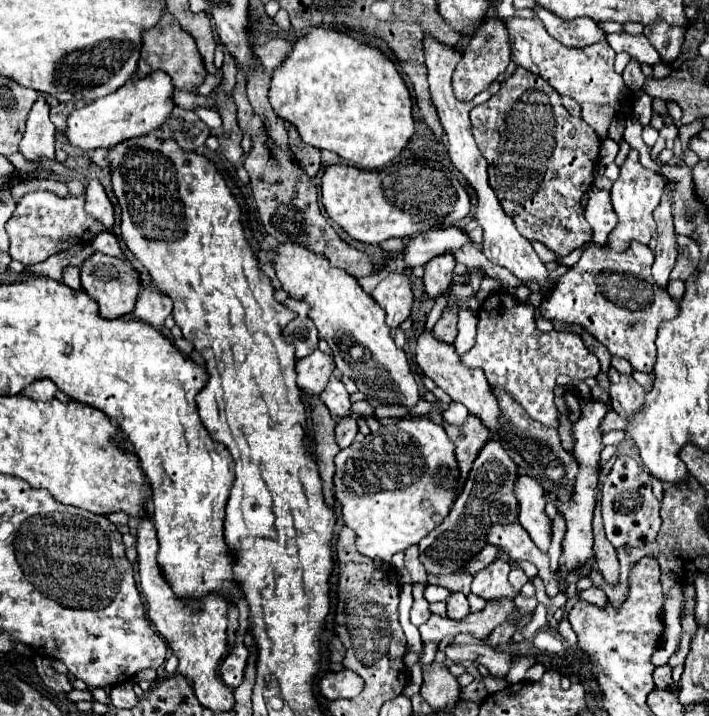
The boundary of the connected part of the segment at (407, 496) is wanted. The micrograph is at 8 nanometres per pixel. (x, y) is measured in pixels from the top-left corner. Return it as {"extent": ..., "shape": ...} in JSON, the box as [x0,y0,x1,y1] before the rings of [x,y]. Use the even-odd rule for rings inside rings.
{"extent":[335,416,457,562],"shape":[[[421,416],[421,418],[403,418],[393,426],[381,426],[379,432],[371,432],[369,436],[365,436],[363,442],[353,442],[349,448],[341,450],[335,458],[335,500],[341,504],[341,516],[345,526],[349,526],[355,534],[355,546],[359,550],[359,554],[375,560],[375,562],[389,562],[391,556],[395,552],[403,552],[407,550],[411,544],[417,544],[421,538],[425,538],[425,534],[429,534],[429,530],[433,530],[435,526],[439,526],[445,520],[445,514],[449,514],[451,504],[455,500],[455,484],[457,484],[457,462],[455,462],[455,454],[453,454],[453,442],[449,442],[449,436],[445,434],[443,426],[435,424],[431,418]]]}

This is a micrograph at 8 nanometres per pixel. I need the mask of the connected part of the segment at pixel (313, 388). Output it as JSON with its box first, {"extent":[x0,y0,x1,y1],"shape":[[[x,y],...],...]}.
{"extent":[297,350,335,396],"shape":[[[321,350],[311,352],[309,356],[305,356],[303,360],[297,362],[299,390],[309,396],[319,396],[333,370],[335,370],[335,362],[331,356],[323,354]]]}

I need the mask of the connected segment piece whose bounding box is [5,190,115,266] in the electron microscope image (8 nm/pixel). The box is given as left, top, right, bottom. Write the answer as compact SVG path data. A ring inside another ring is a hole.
M35 191L25 194L17 200L17 208L13 216L7 220L5 230L11 238L11 250L9 256L13 260L19 260L25 266L33 266L37 262L47 260L53 254L71 250L73 246L81 246L91 242L99 232L113 232L113 228L105 228L101 222L97 222L93 216L89 216L83 208L85 194L59 198L51 191Z

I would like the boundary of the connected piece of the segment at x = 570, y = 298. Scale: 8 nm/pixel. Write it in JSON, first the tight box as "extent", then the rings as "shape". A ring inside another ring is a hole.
{"extent":[539,242,677,372],"shape":[[[629,242],[627,250],[615,252],[607,246],[595,246],[589,244],[575,266],[569,268],[567,274],[559,276],[551,292],[543,298],[539,306],[539,314],[549,320],[559,320],[567,324],[579,324],[583,326],[597,342],[601,342],[613,356],[625,358],[635,370],[651,372],[655,364],[655,334],[661,320],[677,316],[677,302],[667,294],[667,290],[655,286],[651,278],[651,264],[653,264],[653,252],[649,246],[639,242]]]}

